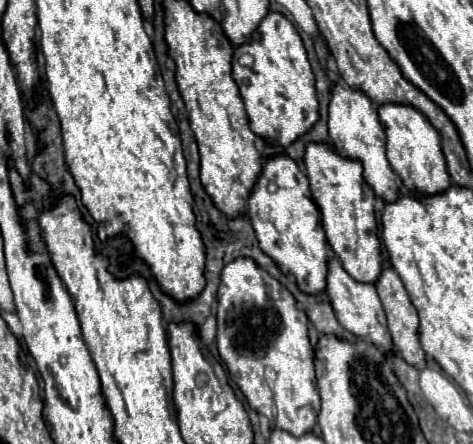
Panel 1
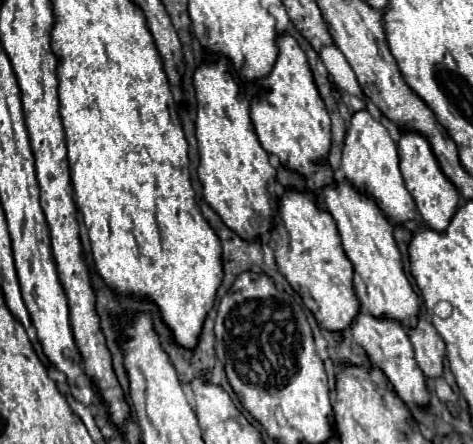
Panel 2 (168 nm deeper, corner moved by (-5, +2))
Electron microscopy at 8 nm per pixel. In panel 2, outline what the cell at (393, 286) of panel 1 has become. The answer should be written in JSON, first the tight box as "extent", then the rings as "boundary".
{"extent":[408,317,446,379],"boundary":[[[420,317],[418,325],[414,329],[408,329],[408,337],[414,345],[416,363],[424,371],[424,375],[430,379],[440,377],[444,369],[446,347],[444,347],[442,337],[434,329],[434,325],[426,321],[424,317]]]}

